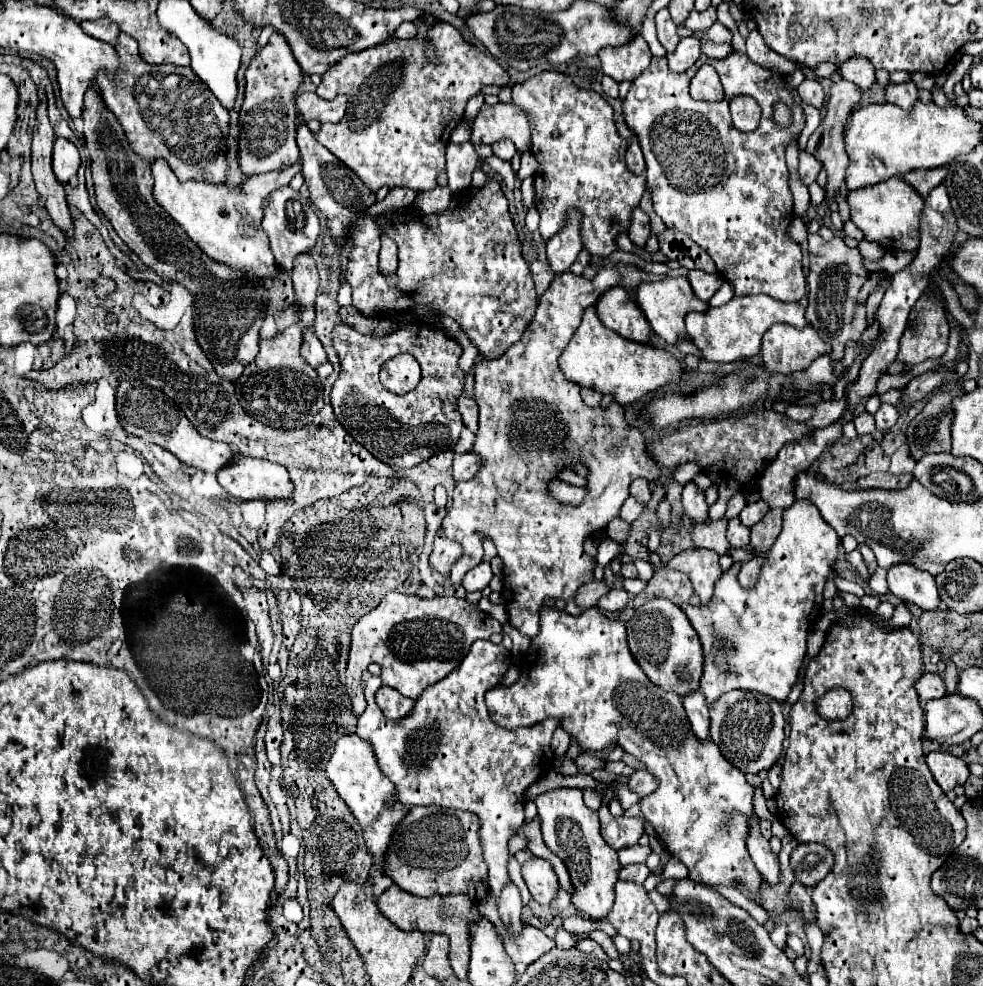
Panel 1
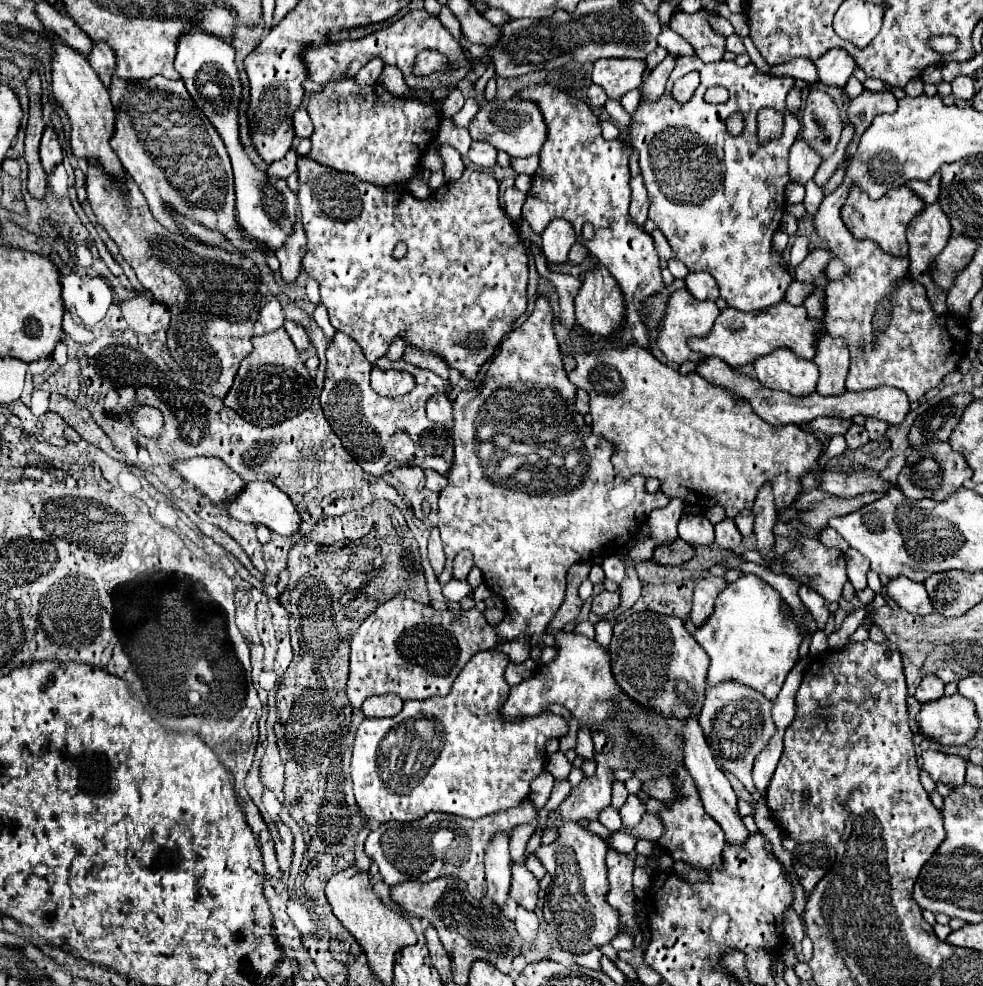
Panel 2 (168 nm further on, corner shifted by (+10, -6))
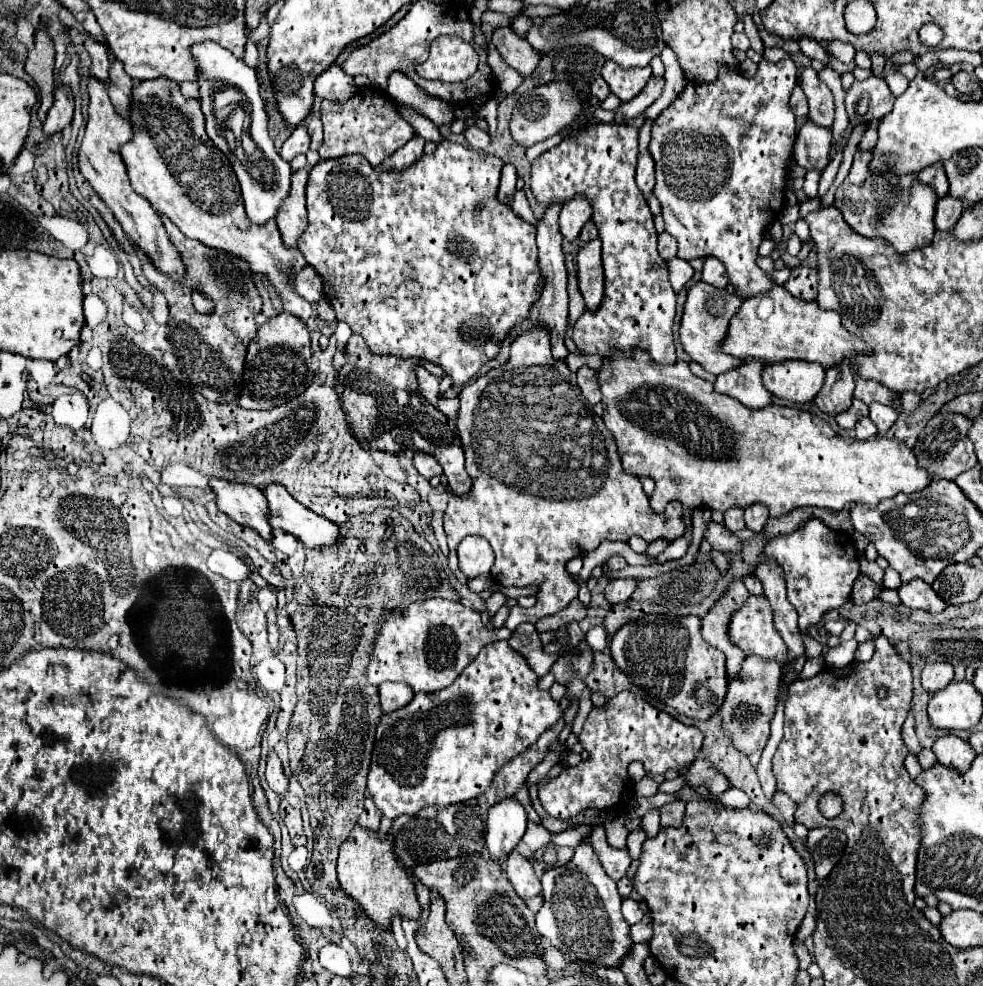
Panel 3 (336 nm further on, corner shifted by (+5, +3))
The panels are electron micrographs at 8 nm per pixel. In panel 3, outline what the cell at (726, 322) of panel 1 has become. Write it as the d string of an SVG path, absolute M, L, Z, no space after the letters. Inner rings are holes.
M771 287L769 291L749 297L745 299L745 303L741 305L741 309L737 311L737 315L733 317L731 325L729 325L729 333L723 341L723 351L739 357L739 359L761 359L761 361L789 361L789 359L801 359L801 361L817 361L821 363L821 367L827 369L841 369L843 361L849 361L853 377L855 377L855 391L853 397L865 401L867 405L877 401L883 405L893 407L895 411L899 411L899 393L897 391L889 391L887 387L883 387L881 383L873 381L873 379L863 379L855 373L857 369L857 357L859 355L871 355L871 349L857 339L855 335L851 335L849 331L843 329L841 325L841 315L837 315L837 311L825 311L819 309L815 301L801 301L797 297L793 297L785 287ZM767 297L773 305L773 309L769 311L769 315L759 313L759 305L761 299Z

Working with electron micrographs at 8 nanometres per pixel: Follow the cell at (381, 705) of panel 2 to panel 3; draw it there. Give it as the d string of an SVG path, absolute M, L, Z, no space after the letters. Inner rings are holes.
M381 683L379 685L383 713L393 713L405 707L413 699L413 695L415 695L413 689L409 689L405 683Z

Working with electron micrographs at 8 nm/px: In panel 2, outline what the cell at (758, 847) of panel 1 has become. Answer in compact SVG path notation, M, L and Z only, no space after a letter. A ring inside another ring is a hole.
M688 718L688 720L682 720L682 744L684 744L684 764L690 772L690 776L694 778L696 786L698 786L698 792L700 792L700 798L704 802L704 808L706 812L722 826L724 834L726 834L726 840L730 844L744 844L744 840L750 836L750 832L746 830L740 814L738 814L738 806L736 806L736 794L734 794L734 788L730 786L726 774L718 768L706 740L704 740L704 734L702 734L702 728L698 724L696 718Z

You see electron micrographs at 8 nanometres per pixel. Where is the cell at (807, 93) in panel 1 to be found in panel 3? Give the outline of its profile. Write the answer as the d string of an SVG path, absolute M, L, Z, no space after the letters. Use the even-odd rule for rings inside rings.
M797 85L791 93L791 111L797 115L797 117L807 117L807 99L801 91L801 87Z

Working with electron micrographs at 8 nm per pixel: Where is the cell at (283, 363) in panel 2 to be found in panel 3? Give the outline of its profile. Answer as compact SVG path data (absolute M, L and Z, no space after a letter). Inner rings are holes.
M279 313L257 329L255 339L249 343L247 361L245 361L245 385L239 397L243 409L273 409L289 399L301 395L309 381L313 379L311 371L311 337L309 329L301 319L291 313ZM273 327L279 327L277 337L273 339Z

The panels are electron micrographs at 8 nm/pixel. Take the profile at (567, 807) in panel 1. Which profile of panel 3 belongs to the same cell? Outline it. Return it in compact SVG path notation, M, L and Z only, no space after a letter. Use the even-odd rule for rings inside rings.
M579 845L573 859L553 871L541 875L545 903L537 913L537 929L573 963L591 963L597 967L619 969L625 951L633 945L629 923L621 915L621 895L609 875L605 875L597 855L589 845ZM581 943L591 945L591 951L581 955Z

